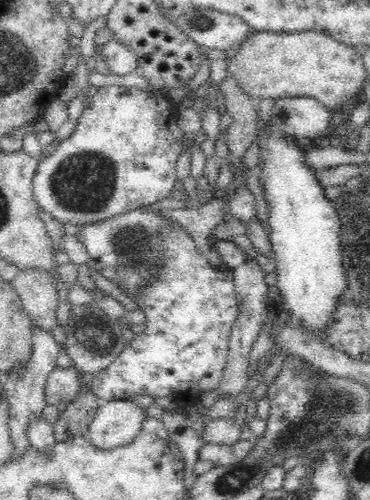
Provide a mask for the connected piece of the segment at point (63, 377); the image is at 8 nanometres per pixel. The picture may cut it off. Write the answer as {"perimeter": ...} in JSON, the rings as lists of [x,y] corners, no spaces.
{"perimeter":[[[55,368],[45,382],[45,400],[49,406],[70,404],[80,392],[80,382],[77,373],[70,368]]]}

